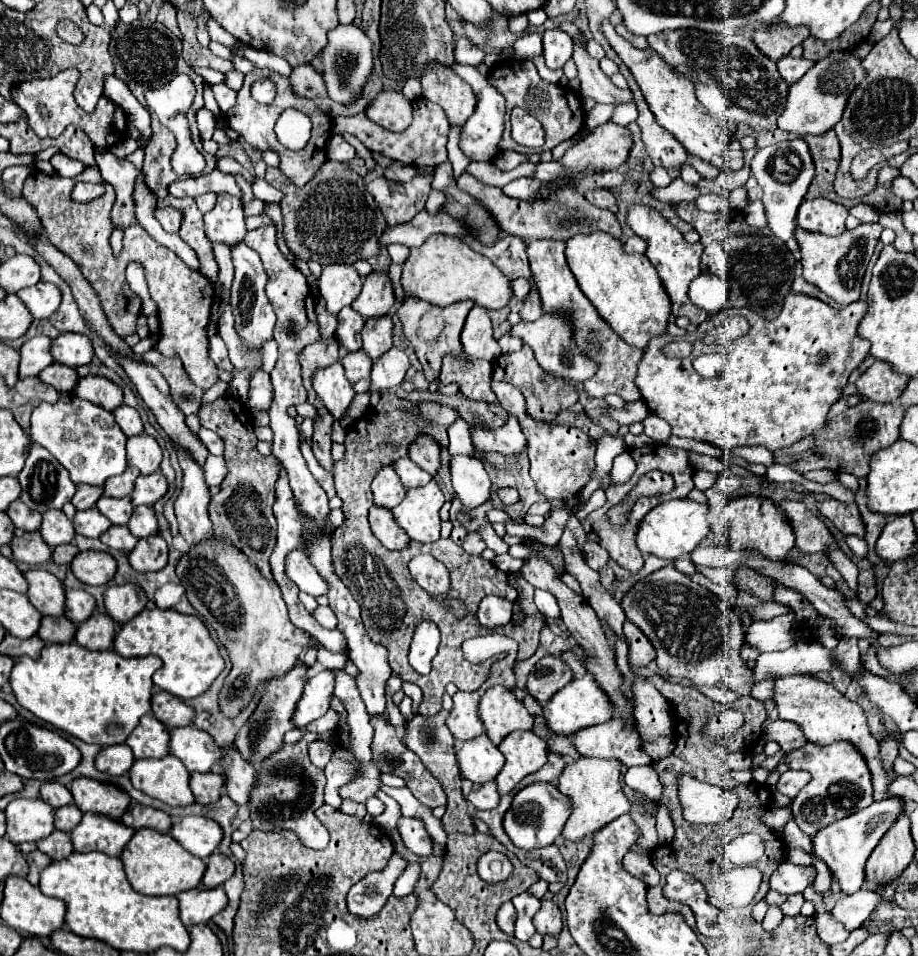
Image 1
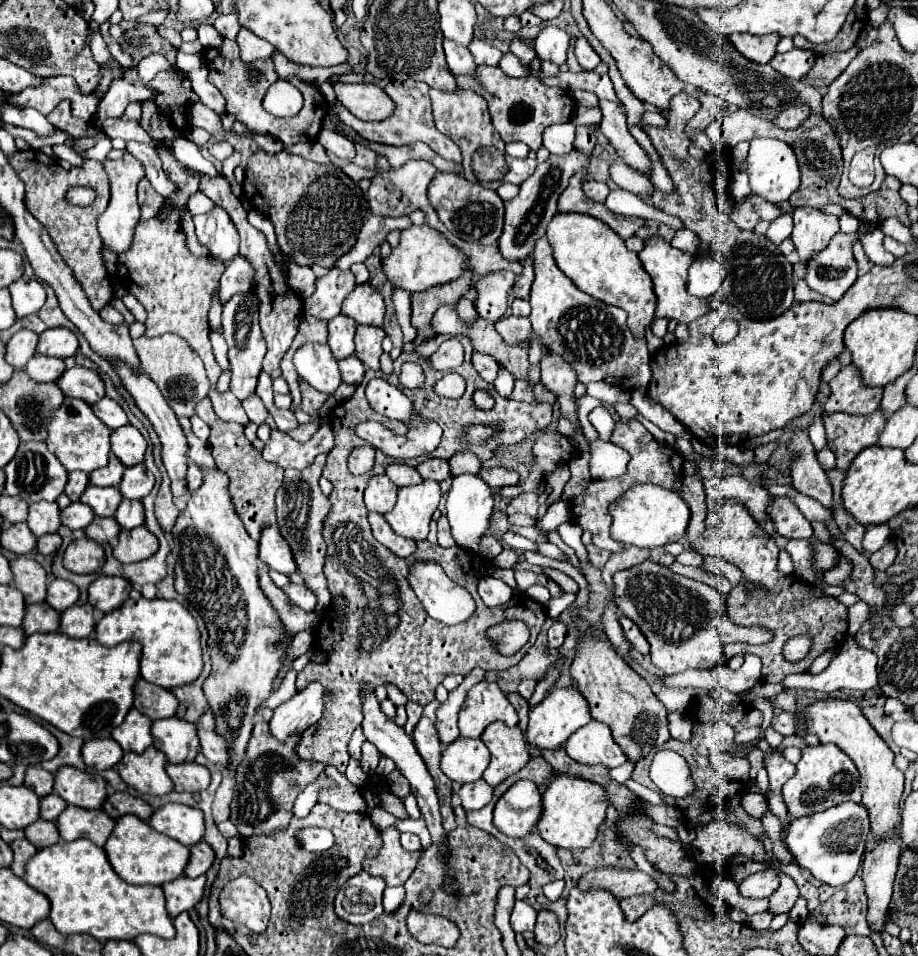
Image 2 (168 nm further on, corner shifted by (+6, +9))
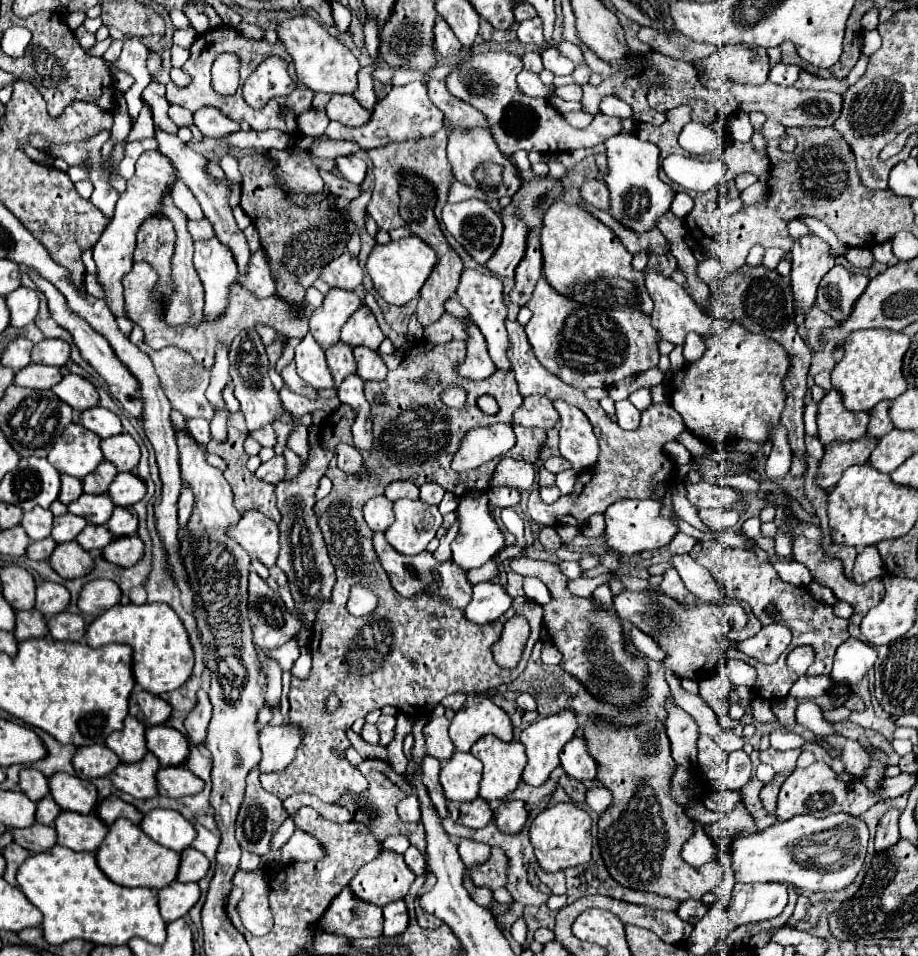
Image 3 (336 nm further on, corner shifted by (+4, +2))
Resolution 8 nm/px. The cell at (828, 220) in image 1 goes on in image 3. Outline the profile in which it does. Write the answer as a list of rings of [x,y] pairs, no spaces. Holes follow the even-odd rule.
[[[815,233],[793,241],[791,249],[791,289],[795,307],[803,315],[815,303],[815,291],[821,277],[835,265],[831,247]]]

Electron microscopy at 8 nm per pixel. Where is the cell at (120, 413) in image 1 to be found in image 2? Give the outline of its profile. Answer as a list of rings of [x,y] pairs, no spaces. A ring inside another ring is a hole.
[[[103,398],[103,400],[99,400],[97,404],[93,404],[91,408],[93,408],[95,416],[97,416],[107,428],[111,428],[111,430],[129,424],[129,422],[127,422],[127,416],[125,416],[125,412],[123,412],[123,408],[121,408],[115,400],[111,400],[111,398]]]

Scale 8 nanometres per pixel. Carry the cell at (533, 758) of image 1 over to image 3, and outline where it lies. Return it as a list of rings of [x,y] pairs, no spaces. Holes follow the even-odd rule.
[[[485,735],[471,747],[471,753],[483,763],[479,795],[485,801],[499,801],[519,785],[523,767],[527,765],[521,741],[503,743],[495,735]]]

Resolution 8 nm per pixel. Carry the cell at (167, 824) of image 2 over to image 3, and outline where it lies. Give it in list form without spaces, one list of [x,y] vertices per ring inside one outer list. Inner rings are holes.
[[[171,809],[149,811],[141,821],[141,829],[153,841],[173,851],[187,849],[197,835],[195,825],[189,819],[185,819],[179,811],[171,811]]]

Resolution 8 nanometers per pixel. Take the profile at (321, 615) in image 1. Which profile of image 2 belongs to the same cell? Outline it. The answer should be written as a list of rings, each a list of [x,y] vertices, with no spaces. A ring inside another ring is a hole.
[[[287,584],[281,588],[285,592],[285,596],[289,598],[291,604],[303,608],[305,612],[313,612],[315,610],[315,602],[317,598],[313,596],[313,592],[309,592],[305,586],[297,586],[297,584]]]

